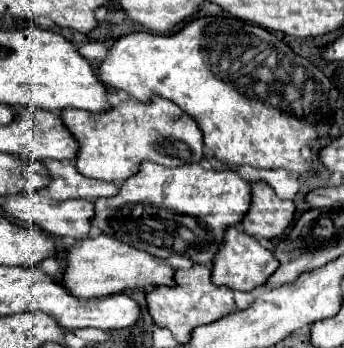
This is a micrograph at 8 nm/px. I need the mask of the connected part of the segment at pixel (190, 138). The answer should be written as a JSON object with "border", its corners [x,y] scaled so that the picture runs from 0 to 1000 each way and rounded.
{"border":[[[448,282],[430,299],[366,293],[291,328],[198,310],[180,345],[233,414],[221,483],[256,511],[360,523],[430,460],[471,477],[535,477],[593,454],[587,374],[535,316],[477,282]]]}

